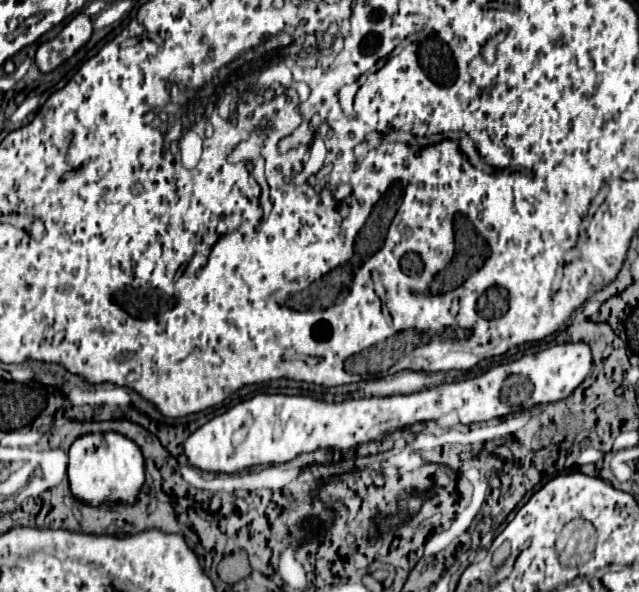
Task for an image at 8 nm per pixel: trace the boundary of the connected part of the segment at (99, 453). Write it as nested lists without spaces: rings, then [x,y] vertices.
[[[116,431],[106,433],[86,433],[78,437],[68,451],[68,479],[70,489],[76,499],[90,505],[106,501],[134,503],[136,495],[144,483],[144,457],[140,447],[126,435]]]

